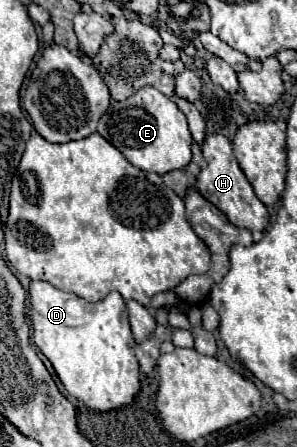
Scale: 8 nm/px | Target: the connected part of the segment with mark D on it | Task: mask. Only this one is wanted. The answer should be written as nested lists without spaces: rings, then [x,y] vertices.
[[[31,281],[29,311],[33,311],[35,345],[51,361],[69,395],[79,399],[87,409],[101,413],[133,403],[141,385],[139,361],[135,357],[135,339],[127,321],[127,307],[117,291],[99,303],[89,303],[51,283]]]

